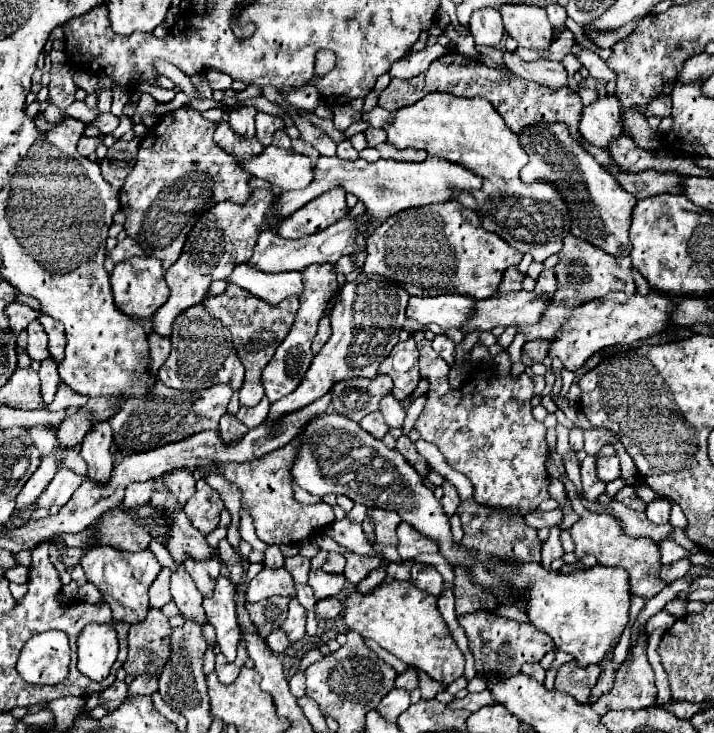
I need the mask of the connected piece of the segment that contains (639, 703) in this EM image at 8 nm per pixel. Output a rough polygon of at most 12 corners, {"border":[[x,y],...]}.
{"border":[[647,632],[615,670],[615,682],[591,708],[655,706],[657,688],[647,660]]}

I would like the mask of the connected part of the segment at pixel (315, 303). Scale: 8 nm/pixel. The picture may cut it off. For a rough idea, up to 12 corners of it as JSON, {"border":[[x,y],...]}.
{"border":[[329,262],[307,266],[297,320],[263,370],[269,402],[313,360],[317,322],[339,294]]}

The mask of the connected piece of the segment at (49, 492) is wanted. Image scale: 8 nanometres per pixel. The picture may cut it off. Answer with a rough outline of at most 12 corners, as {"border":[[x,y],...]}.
{"border":[[59,470],[33,508],[61,508],[83,476]]}

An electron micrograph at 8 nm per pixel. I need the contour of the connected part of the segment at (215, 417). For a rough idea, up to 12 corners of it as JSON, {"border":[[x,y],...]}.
{"border":[[157,382],[109,420],[123,456],[217,430],[233,388]]}

